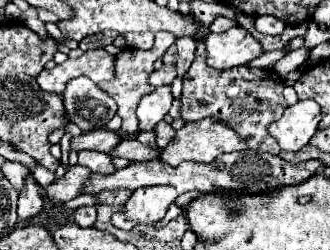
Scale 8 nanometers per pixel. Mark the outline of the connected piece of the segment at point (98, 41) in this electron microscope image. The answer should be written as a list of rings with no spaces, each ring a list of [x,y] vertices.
[[[112,30],[98,32],[98,34],[92,34],[92,36],[82,38],[82,40],[80,40],[80,48],[82,48],[82,50],[90,50],[90,48],[104,48],[104,46],[112,44],[116,36],[118,36],[118,32],[112,32]]]

